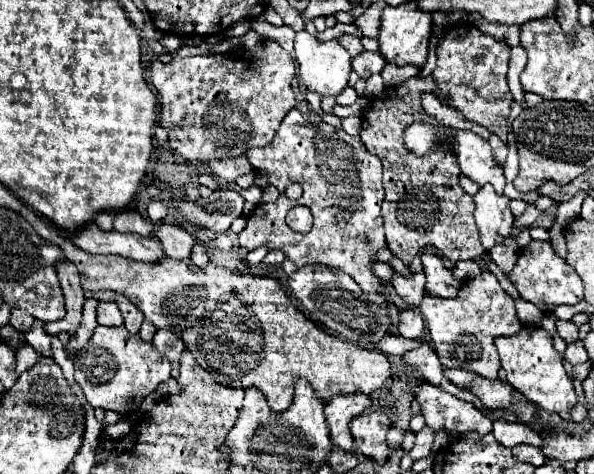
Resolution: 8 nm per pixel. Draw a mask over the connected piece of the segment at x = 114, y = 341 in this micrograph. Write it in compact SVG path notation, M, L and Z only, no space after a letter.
M97 327L93 337L73 357L75 381L81 385L91 407L117 411L121 415L137 411L141 401L171 377L171 363L151 341L131 335L125 327Z

